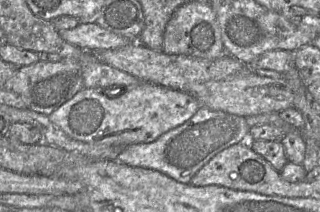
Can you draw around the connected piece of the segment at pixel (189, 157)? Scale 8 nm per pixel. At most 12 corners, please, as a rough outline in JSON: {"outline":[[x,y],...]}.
{"outline":[[200,106],[116,160],[187,184],[248,140],[242,116]]}

